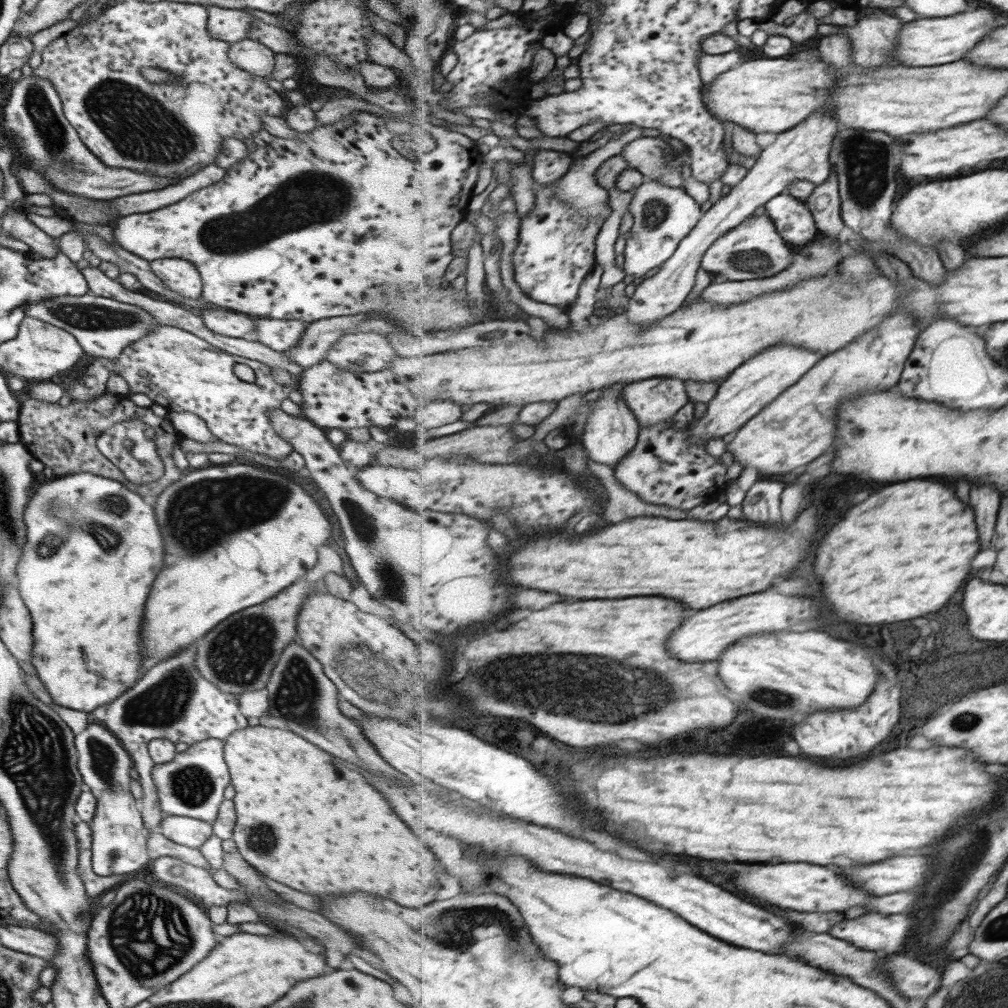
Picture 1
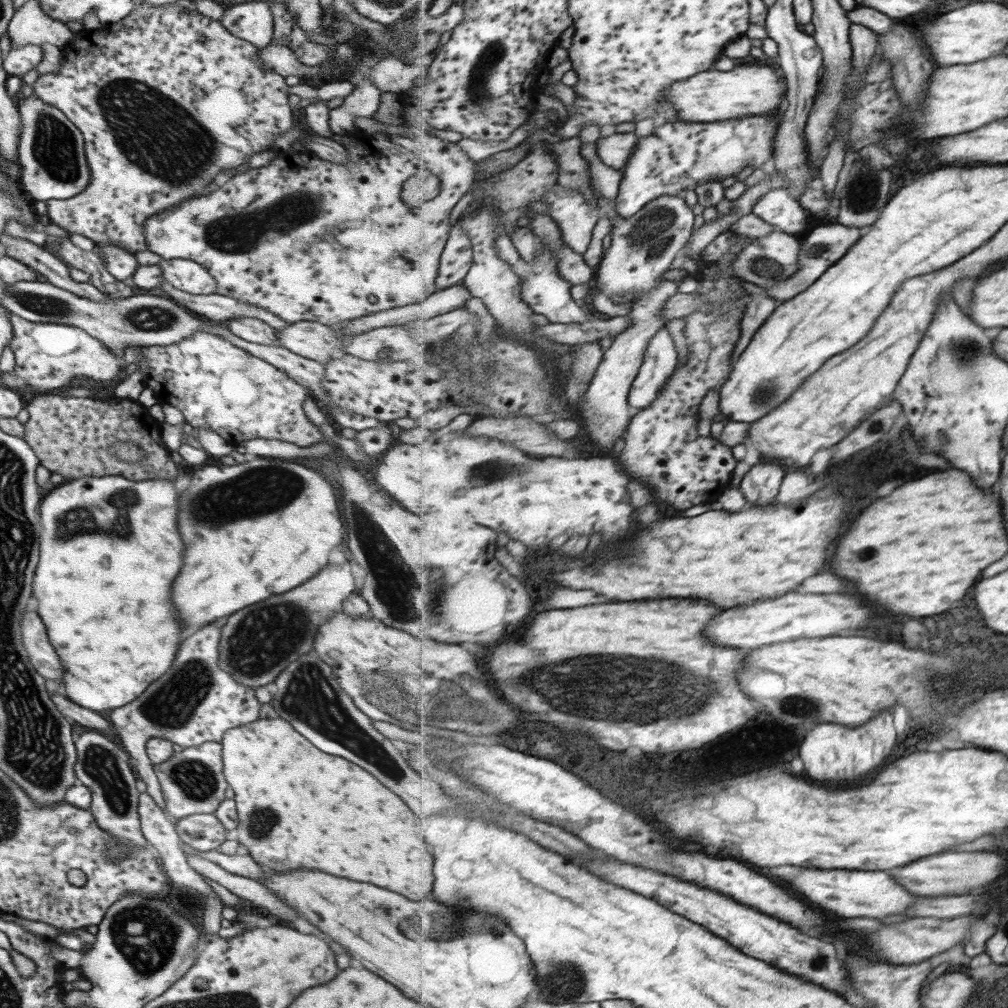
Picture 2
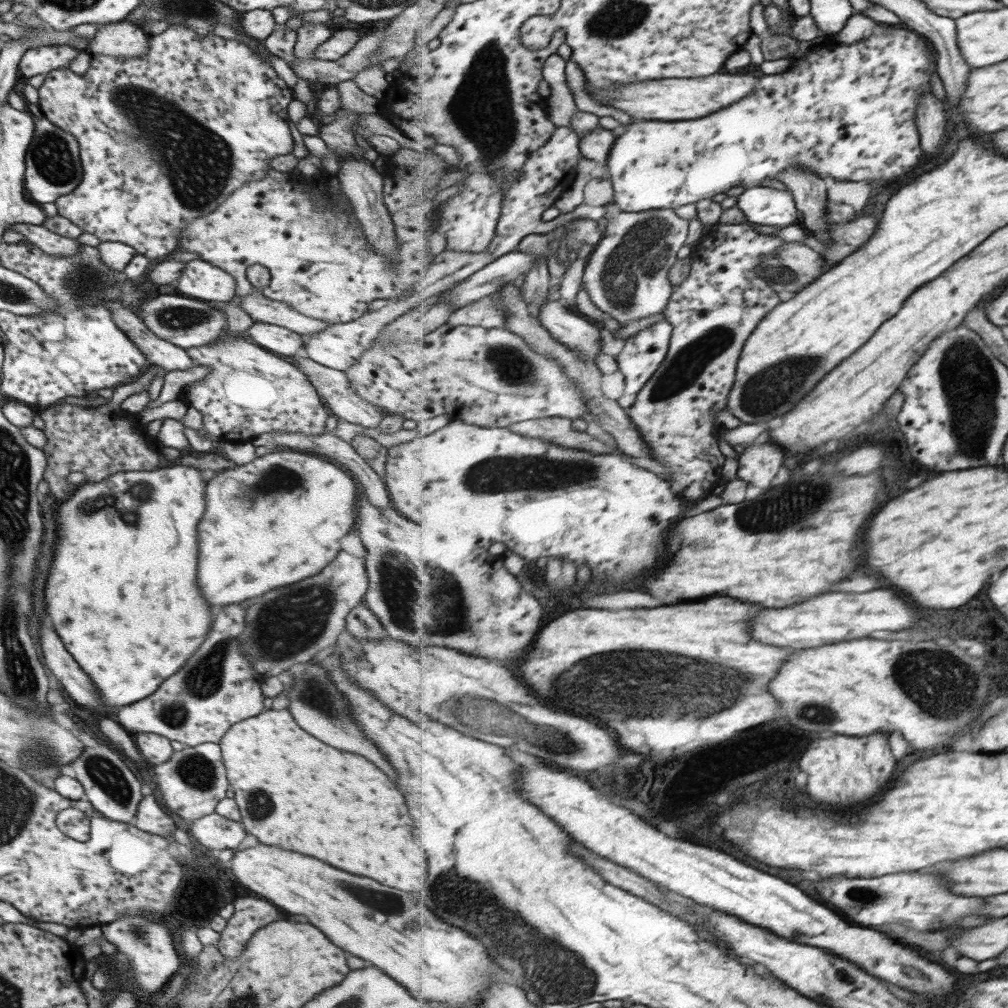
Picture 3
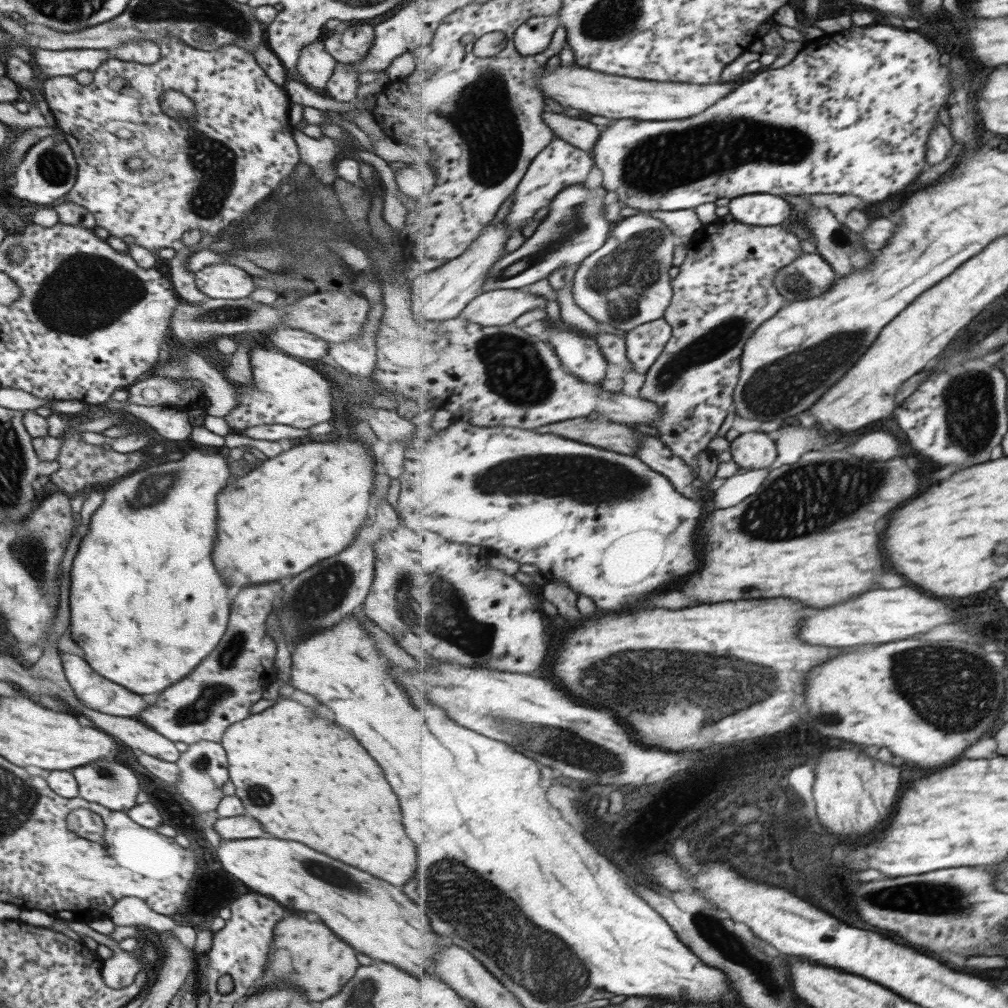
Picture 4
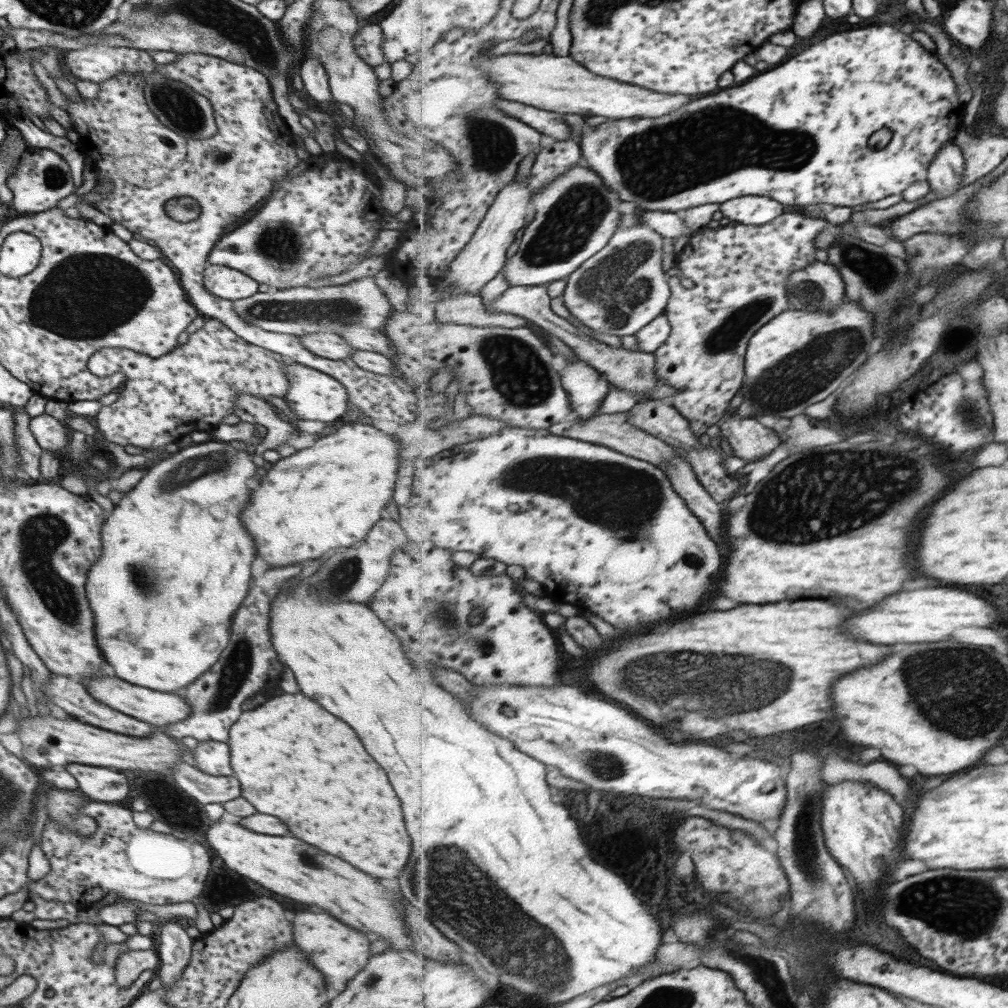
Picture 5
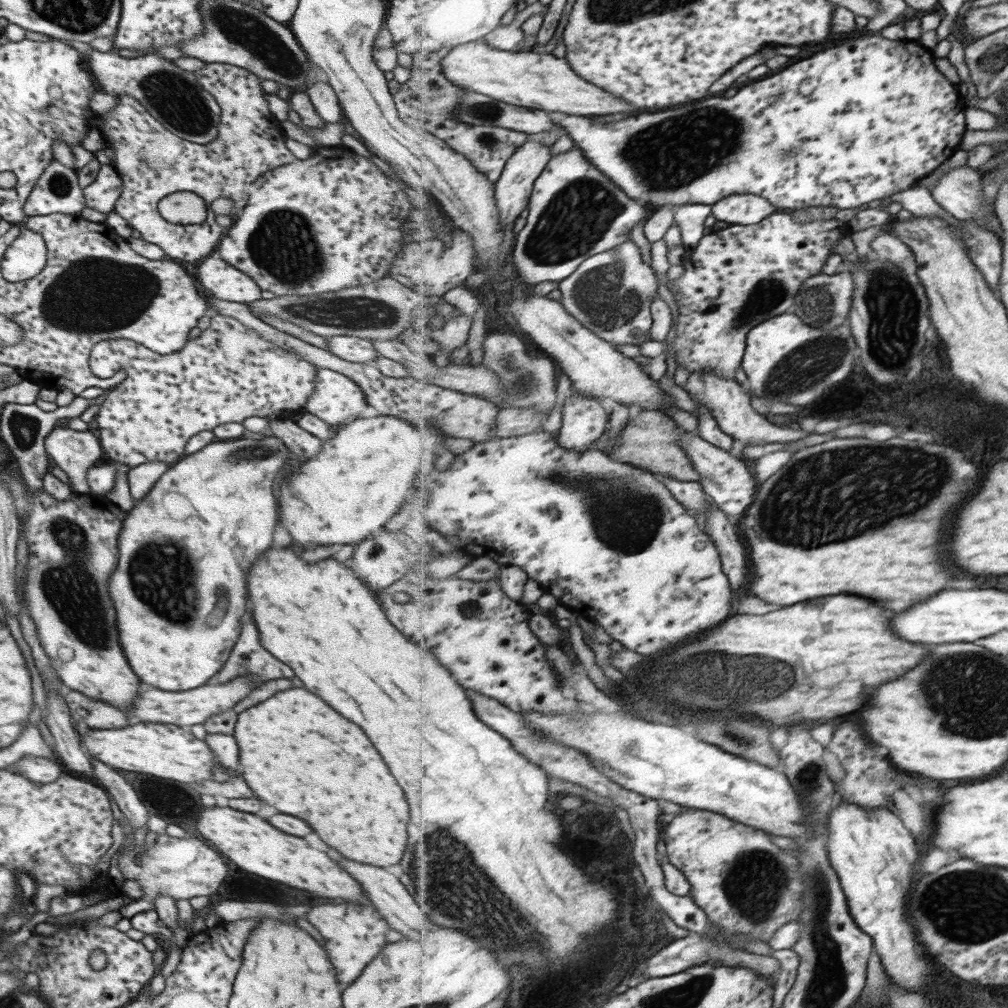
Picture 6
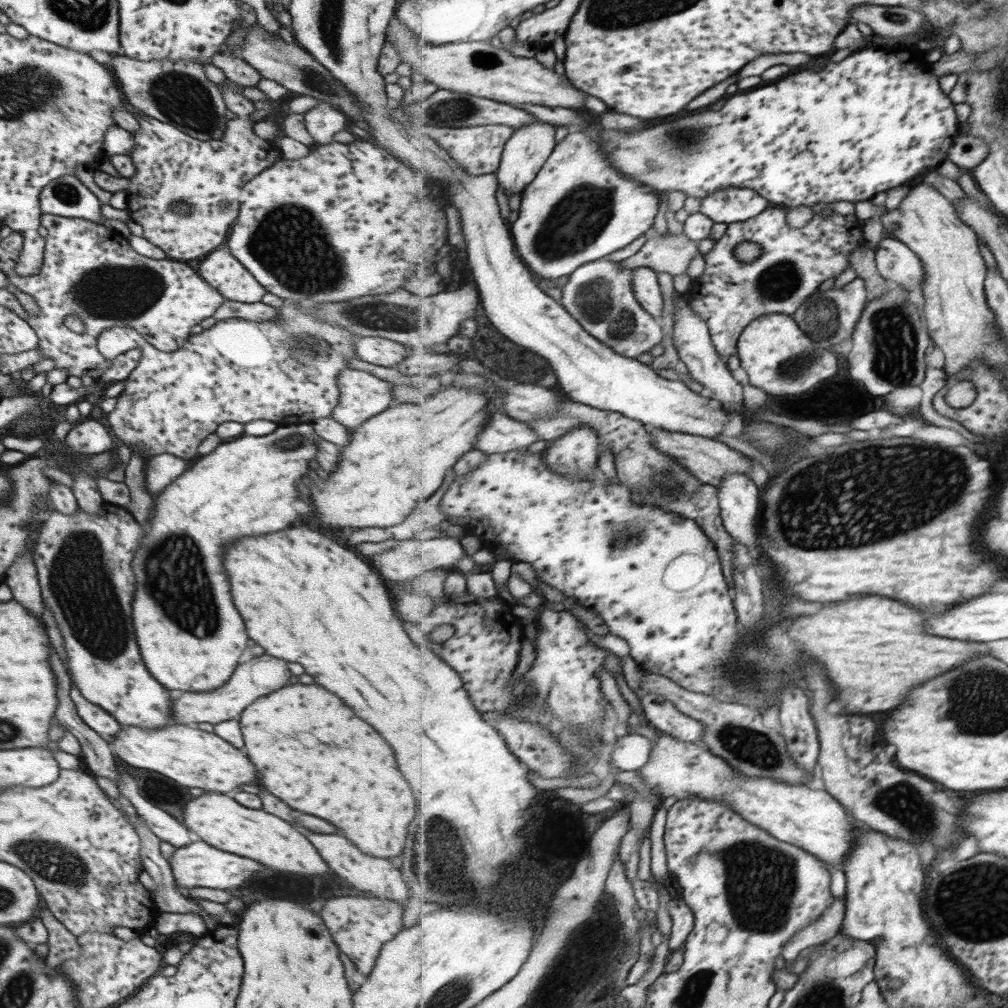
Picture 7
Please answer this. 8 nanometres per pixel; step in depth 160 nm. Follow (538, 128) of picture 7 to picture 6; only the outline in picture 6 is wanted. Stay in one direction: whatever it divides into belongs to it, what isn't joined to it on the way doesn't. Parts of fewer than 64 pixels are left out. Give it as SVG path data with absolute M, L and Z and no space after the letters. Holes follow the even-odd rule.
M530 135L528 142L523 147L519 147L512 158L508 160L502 176L499 178L499 182L495 185L502 228L505 227L505 230L509 230L509 226L506 224L513 224L519 218L519 215L527 212L535 182L541 177L541 173L546 169L551 160L551 148L543 144L540 135Z

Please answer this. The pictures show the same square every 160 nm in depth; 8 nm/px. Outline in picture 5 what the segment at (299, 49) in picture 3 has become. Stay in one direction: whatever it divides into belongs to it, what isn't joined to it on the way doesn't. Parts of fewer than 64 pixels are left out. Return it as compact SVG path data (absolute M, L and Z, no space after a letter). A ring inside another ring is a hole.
M306 59L298 67L304 91L317 103L329 102L332 96L328 89L327 73L319 60Z

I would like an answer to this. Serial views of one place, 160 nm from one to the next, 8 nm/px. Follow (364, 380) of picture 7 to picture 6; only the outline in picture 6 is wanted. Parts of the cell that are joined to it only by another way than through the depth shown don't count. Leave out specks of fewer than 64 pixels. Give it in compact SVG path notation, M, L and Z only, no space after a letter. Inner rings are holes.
M318 369L312 389L314 391L308 396L302 411L335 428L351 416L356 418L368 407L357 383L333 370Z

